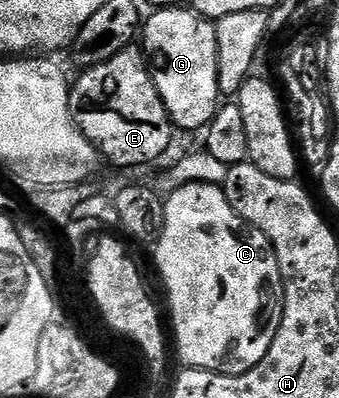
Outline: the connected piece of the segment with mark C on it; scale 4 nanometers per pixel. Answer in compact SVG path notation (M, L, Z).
M193 183L180 189L172 189L166 194L163 202L163 229L154 242L153 248L155 248L155 265L159 268L160 275L163 276L163 285L167 288L167 301L171 304L171 321L175 324L175 345L179 348L180 359L184 361L182 364L189 369L204 369L210 373L224 373L230 377L236 377L257 367L257 363L261 363L261 359L269 355L269 347L273 347L273 339L277 335L283 314L281 267L277 263L277 255L269 239L265 239L261 231L252 229L235 214L220 186Z

